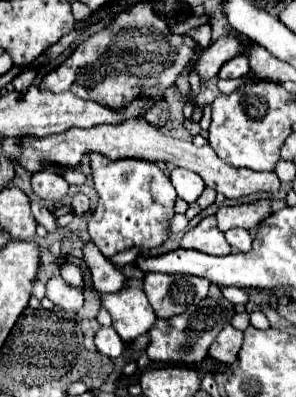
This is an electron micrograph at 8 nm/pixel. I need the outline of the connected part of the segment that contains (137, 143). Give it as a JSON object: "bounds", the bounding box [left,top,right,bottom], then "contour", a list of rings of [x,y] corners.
{"bounds":[18,118,280,198],"contour":[[[132,118],[120,124],[100,124],[92,128],[70,128],[68,132],[56,134],[56,136],[44,136],[44,138],[26,138],[24,140],[24,152],[18,160],[26,170],[38,172],[46,164],[58,164],[62,168],[74,168],[80,164],[84,152],[102,152],[104,156],[118,160],[118,158],[140,158],[140,160],[152,160],[152,162],[170,162],[180,168],[188,168],[196,172],[204,184],[226,198],[242,198],[254,192],[278,192],[280,180],[274,172],[254,172],[248,168],[236,168],[226,162],[222,162],[216,152],[210,146],[196,148],[192,142],[174,140],[158,132],[156,126],[148,124],[144,118]]]}

